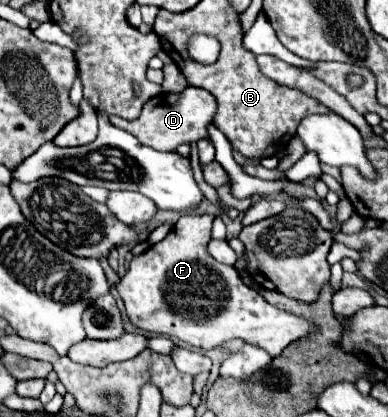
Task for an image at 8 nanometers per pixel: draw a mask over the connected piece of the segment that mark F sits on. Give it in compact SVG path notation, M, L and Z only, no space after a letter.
M185 214L161 242L133 256L129 270L117 284L125 310L141 330L179 338L195 348L211 350L233 338L241 338L275 358L289 342L307 336L311 326L307 320L271 306L239 278L233 266L219 264L207 252L213 218Z

